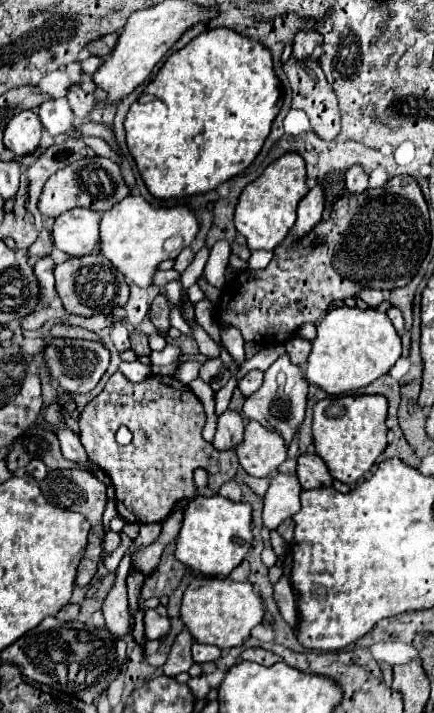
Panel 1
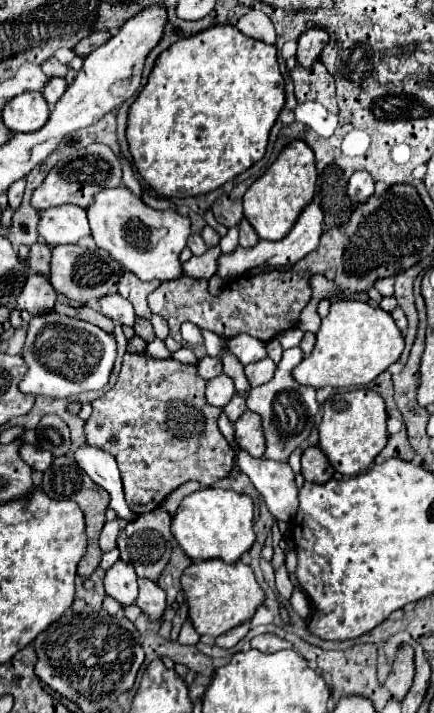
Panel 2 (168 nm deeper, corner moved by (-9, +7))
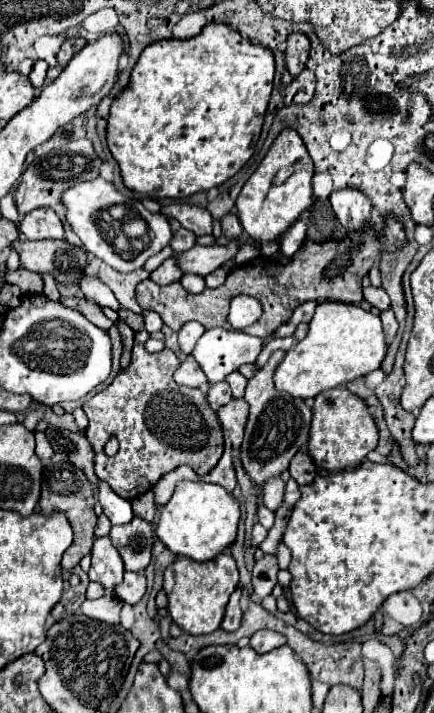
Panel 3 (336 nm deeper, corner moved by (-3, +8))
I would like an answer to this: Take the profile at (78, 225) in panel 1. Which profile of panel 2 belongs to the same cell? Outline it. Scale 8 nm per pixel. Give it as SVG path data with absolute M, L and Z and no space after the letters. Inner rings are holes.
M61 205L61 207L53 207L49 211L41 211L39 235L51 247L79 243L81 239L91 235L85 209L73 207L73 205Z

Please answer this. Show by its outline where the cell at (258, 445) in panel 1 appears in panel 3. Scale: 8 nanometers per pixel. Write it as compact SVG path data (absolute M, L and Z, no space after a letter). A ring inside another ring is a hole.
M231 400L231 402L227 402L227 406L221 406L217 410L217 416L223 426L223 432L227 432L227 436L231 438L233 448L239 448L241 440L243 440L245 422L249 416L247 402L245 400Z

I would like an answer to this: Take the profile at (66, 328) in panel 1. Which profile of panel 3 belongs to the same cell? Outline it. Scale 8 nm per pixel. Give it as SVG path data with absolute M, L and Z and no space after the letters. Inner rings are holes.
M61 298L61 302L73 310L79 310L89 322L93 322L101 330L109 330L113 326L113 322L103 314L99 306L95 306L95 302L89 302L85 298Z

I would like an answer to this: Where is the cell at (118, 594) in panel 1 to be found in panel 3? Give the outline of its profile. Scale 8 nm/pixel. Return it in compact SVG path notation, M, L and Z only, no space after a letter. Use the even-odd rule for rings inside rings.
M107 536L95 538L93 550L91 550L91 568L89 568L89 578L103 584L107 592L113 592L117 584L123 582L123 562L119 558L119 552L111 544Z

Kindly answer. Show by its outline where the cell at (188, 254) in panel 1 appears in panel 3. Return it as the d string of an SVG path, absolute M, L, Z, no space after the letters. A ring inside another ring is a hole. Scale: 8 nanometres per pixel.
M177 230L169 242L169 246L173 248L173 252L185 252L185 250L191 250L195 246L195 234L191 230Z

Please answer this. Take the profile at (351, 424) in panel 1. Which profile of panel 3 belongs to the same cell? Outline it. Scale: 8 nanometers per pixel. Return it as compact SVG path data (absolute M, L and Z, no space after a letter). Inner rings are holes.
M345 386L327 390L315 398L313 422L309 432L309 456L317 468L323 470L349 470L357 468L365 456L377 448L379 432L369 414L369 406Z

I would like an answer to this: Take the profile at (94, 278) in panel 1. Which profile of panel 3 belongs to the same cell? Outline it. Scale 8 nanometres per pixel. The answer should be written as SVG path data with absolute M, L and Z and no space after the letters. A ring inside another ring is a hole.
M13 240L11 250L21 256L21 266L39 274L53 274L57 282L77 284L83 268L75 254L85 254L83 250L71 246L67 240Z

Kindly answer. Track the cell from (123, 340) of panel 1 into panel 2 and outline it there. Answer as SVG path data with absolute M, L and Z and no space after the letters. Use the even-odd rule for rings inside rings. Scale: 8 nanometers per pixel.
M111 293L111 295L103 297L99 301L99 305L101 305L101 313L107 315L111 321L115 321L119 325L127 325L127 327L133 327L135 325L133 305L127 299L123 299L121 295Z

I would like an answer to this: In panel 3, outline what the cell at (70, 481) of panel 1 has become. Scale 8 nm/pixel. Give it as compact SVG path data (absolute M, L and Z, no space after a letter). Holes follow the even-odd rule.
M55 462L55 464L47 464L45 470L43 470L43 490L41 490L41 500L39 500L39 510L41 514L49 516L53 512L63 512L73 528L73 544L67 548L67 552L63 554L63 560L61 560L61 566L65 570L71 570L73 566L79 564L79 560L91 552L91 546L93 546L93 530L95 530L95 522L97 522L97 516L93 512L93 504L95 504L95 498L93 498L93 488L87 480L87 476L77 470L71 462Z

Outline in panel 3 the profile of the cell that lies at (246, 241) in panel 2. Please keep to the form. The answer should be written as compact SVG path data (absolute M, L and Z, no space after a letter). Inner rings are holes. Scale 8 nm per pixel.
M227 214L221 218L221 228L223 228L223 234L229 238L229 240L235 240L243 234L243 226L239 222L239 218L235 214Z

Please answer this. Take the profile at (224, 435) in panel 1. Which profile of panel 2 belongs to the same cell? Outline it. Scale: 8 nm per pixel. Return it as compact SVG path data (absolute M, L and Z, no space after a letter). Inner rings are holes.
M233 395L233 399L223 407L225 415L229 417L231 423L235 423L245 411L247 411L247 405L245 405L245 399L241 395Z

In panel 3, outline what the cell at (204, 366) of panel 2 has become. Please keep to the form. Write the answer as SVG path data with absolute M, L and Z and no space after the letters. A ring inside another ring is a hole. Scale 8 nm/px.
M187 356L185 362L175 370L175 382L179 386L193 386L199 388L203 384L207 384L207 376L203 374L203 370L199 370L199 364L195 362L193 356Z

